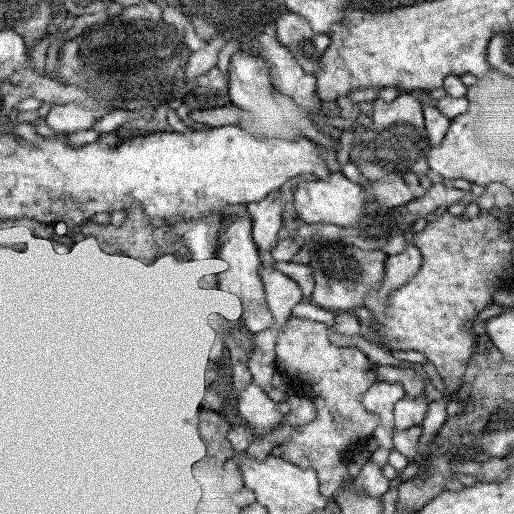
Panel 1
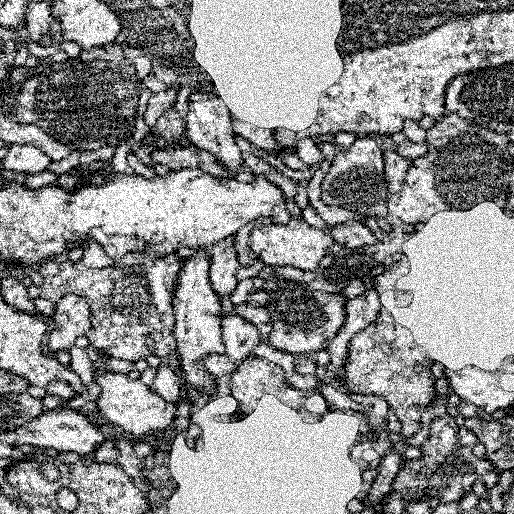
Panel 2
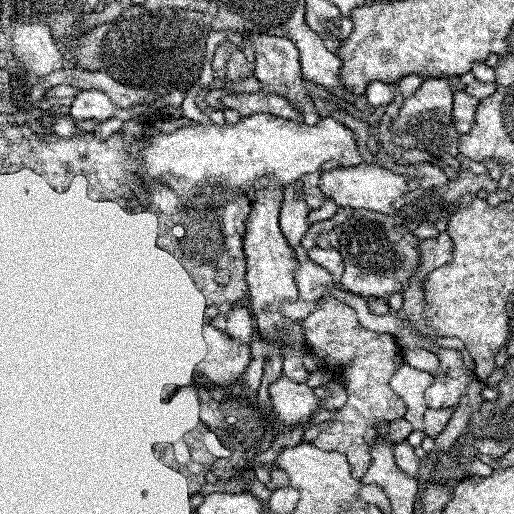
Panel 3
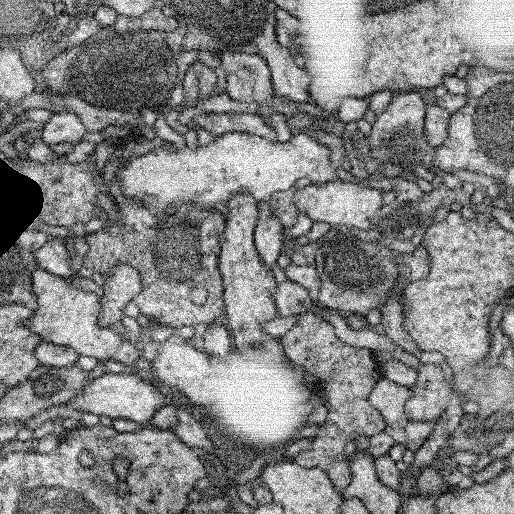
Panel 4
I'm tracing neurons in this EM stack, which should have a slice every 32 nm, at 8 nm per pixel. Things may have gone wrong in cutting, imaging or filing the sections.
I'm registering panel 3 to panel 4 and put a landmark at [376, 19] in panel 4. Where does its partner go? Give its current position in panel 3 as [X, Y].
[406, 5]

